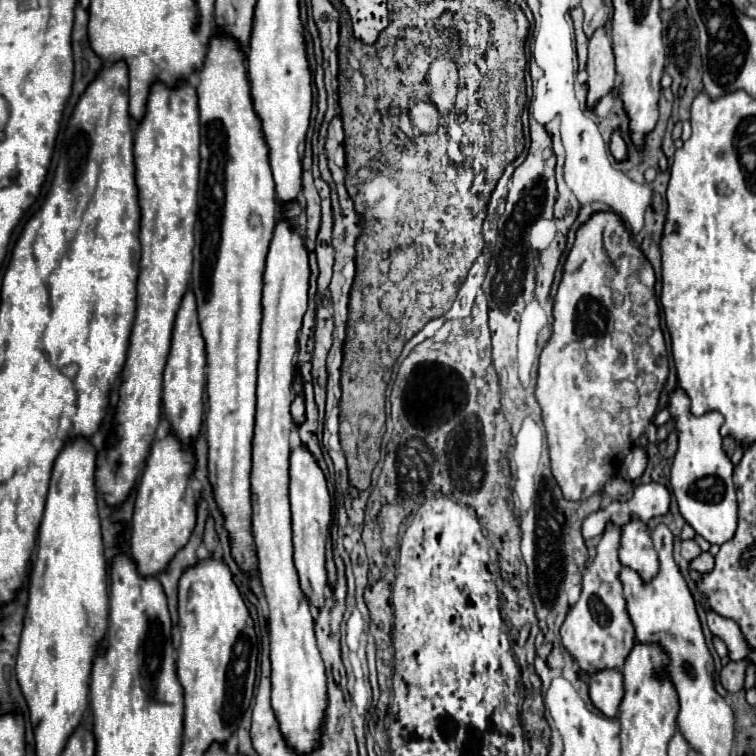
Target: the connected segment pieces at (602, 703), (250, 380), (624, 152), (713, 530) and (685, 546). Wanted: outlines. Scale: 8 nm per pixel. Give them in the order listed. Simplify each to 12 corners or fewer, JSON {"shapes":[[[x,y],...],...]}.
{"shapes":[[[600,670],[590,676],[590,698],[608,718],[624,698],[622,674]],[[210,36],[192,286],[208,470],[256,566],[250,454],[278,218],[246,56]],[[620,132],[612,134],[610,152],[616,162],[628,160],[628,146]],[[670,394],[680,514],[710,544],[734,536],[734,464],[718,412],[694,416]],[[684,540],[680,554],[692,562],[702,554],[694,540]]]}

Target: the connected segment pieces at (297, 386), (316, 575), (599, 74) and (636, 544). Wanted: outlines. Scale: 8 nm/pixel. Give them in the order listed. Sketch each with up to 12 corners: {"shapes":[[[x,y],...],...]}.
{"shapes":[[[294,378],[296,400],[292,402],[294,422],[304,422],[304,398],[302,384]],[[300,444],[290,454],[294,564],[320,608],[332,520],[326,476]],[[600,26],[588,44],[588,108],[614,88],[612,40]],[[646,522],[622,526],[620,564],[644,582],[660,572]]]}

